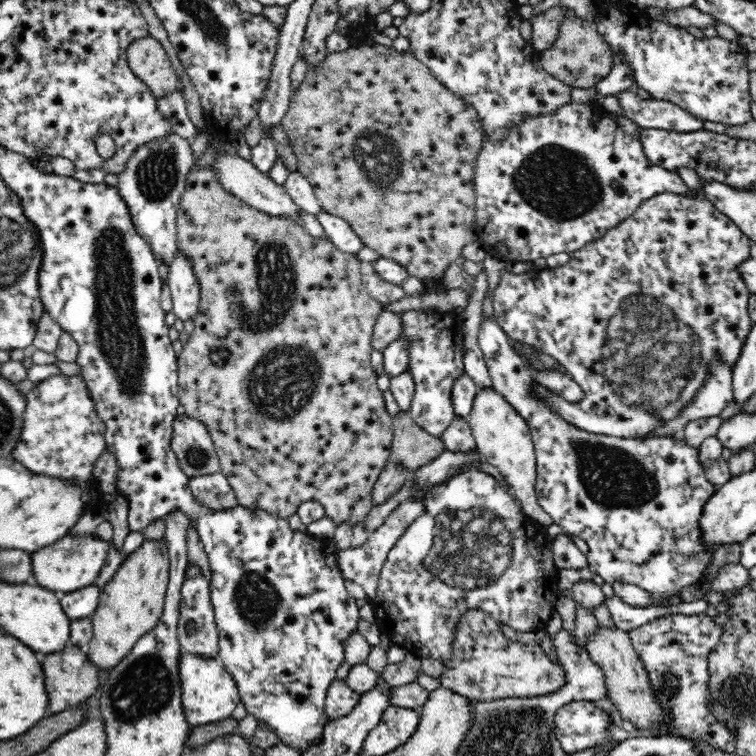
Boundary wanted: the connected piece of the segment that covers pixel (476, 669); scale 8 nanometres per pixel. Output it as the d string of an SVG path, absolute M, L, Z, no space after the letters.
M466 610L458 618L450 646L452 659L444 662L444 672L438 679L442 687L472 702L546 696L566 684L564 665L559 661L554 662L541 650L539 644L524 644L507 638L500 631L500 624L482 610Z

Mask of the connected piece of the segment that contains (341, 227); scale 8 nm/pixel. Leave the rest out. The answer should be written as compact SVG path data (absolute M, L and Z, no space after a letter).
M322 210L317 214L317 219L323 226L325 236L336 245L339 251L356 255L364 247L354 229L338 215Z

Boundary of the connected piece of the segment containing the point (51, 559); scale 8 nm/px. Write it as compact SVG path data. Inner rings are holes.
M69 532L55 544L32 554L34 578L42 588L52 590L59 595L94 585L102 566L105 565L110 548L111 544L108 541L94 537L93 534L74 536Z

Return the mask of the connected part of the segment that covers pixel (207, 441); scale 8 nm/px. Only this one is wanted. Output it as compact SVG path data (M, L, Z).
M182 414L173 422L171 447L181 471L192 478L222 473L214 441L205 424Z

